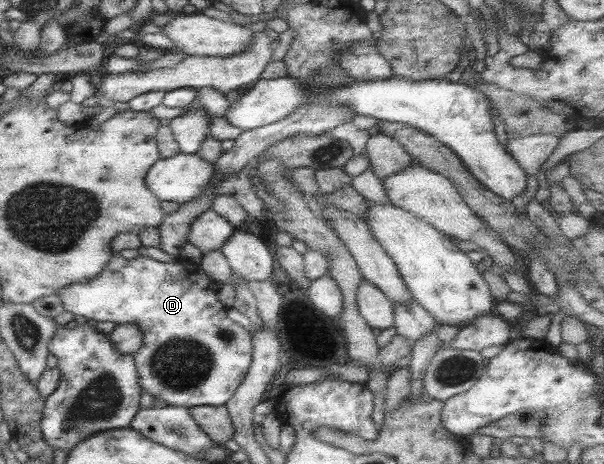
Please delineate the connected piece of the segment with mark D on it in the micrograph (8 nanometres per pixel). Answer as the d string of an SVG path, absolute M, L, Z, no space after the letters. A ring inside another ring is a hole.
M113 254L111 260L94 278L72 283L57 290L68 311L80 321L97 320L117 325L130 323L143 330L143 343L135 352L135 365L142 391L163 400L170 406L222 406L242 384L252 362L251 332L226 316L227 307L216 297L218 286L205 274L199 264L186 259L162 263L146 256L126 260Z

